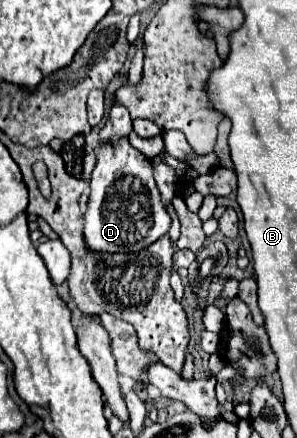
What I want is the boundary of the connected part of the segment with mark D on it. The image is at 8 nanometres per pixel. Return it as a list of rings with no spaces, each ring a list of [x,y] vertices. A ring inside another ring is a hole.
[[[120,137],[120,141],[100,145],[98,161],[90,179],[90,199],[84,213],[84,241],[92,253],[138,253],[152,245],[156,239],[166,235],[170,229],[170,215],[160,203],[160,193],[156,189],[152,177],[152,163],[138,149],[134,149],[128,137]]]

